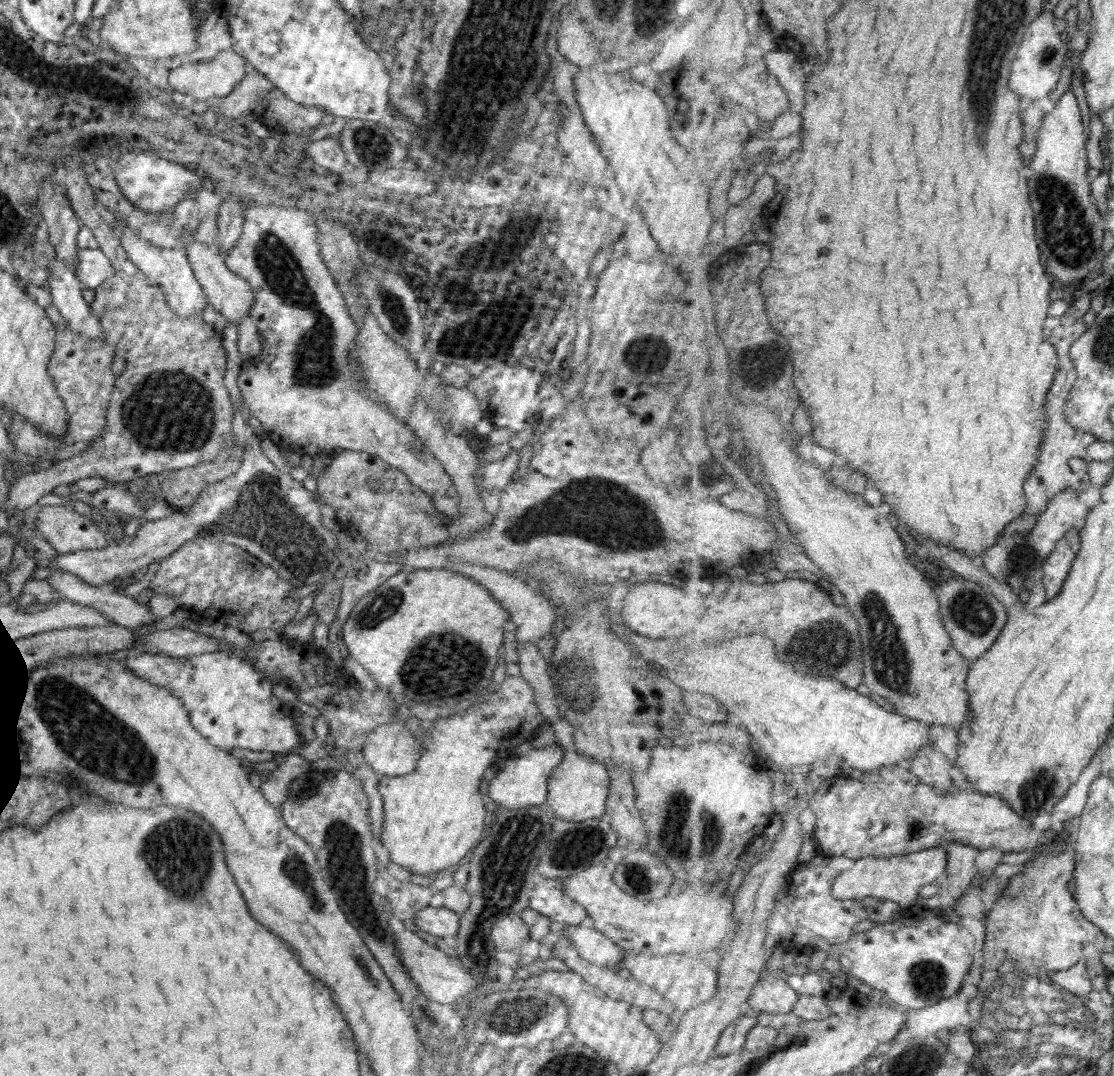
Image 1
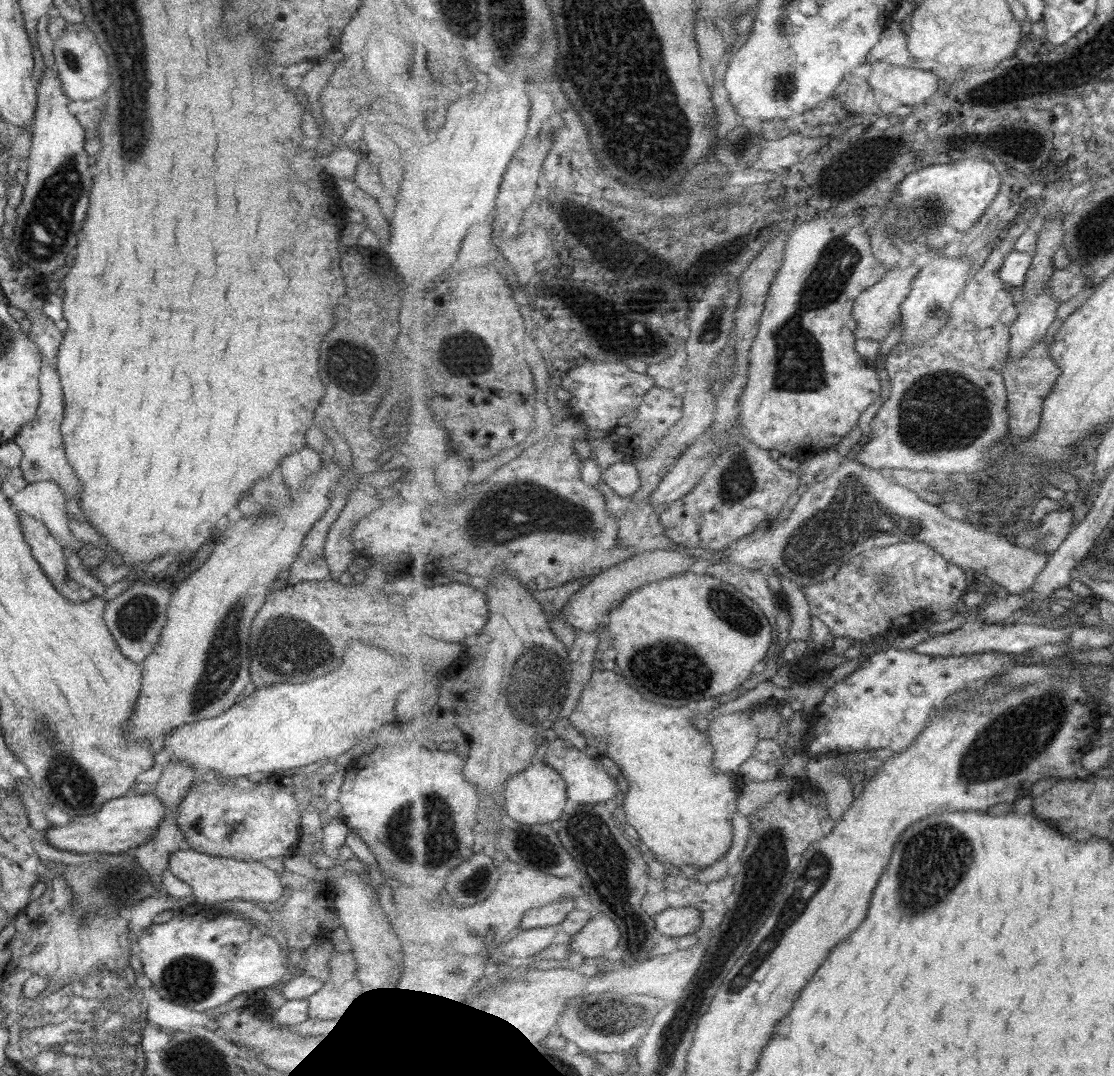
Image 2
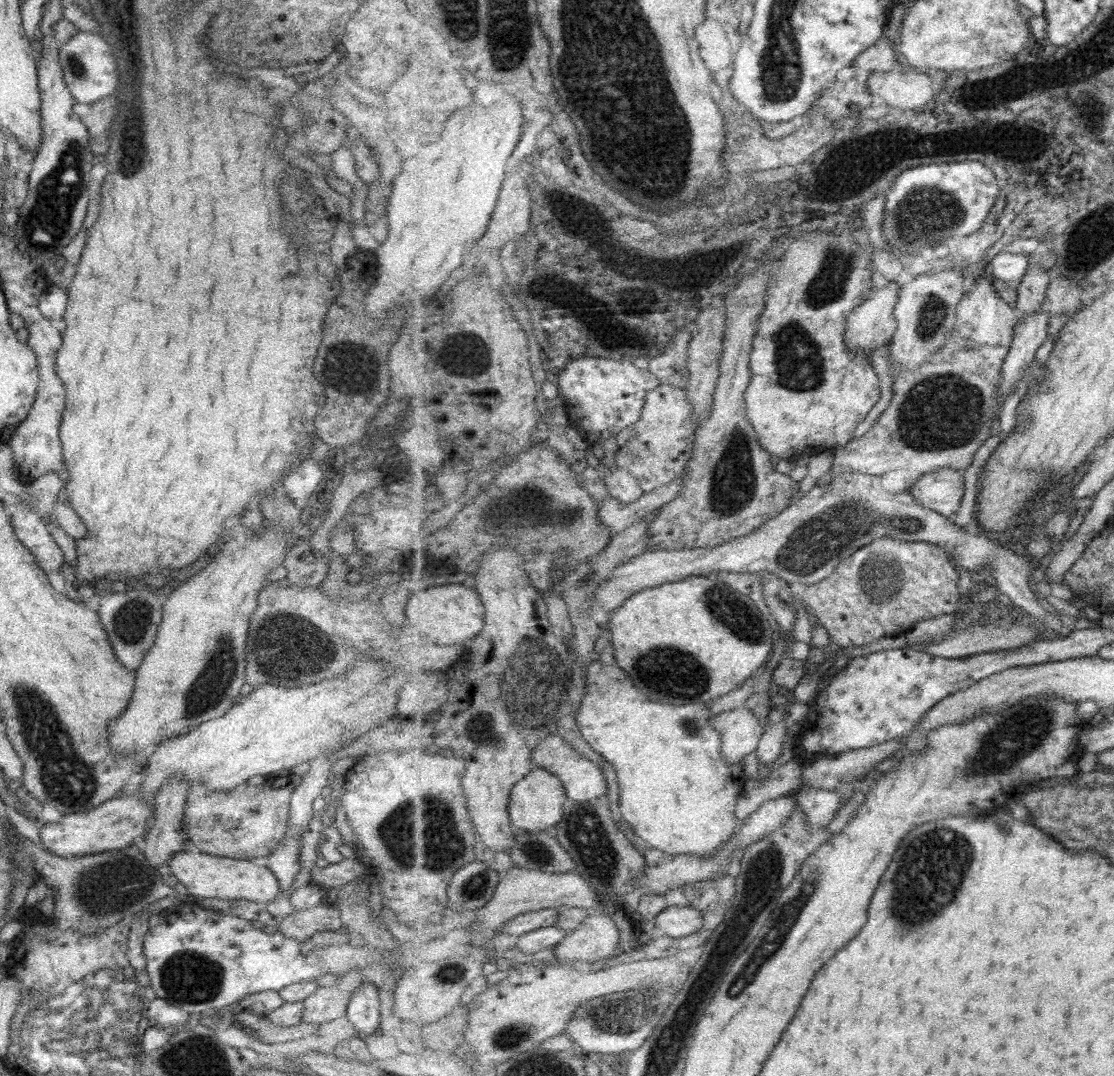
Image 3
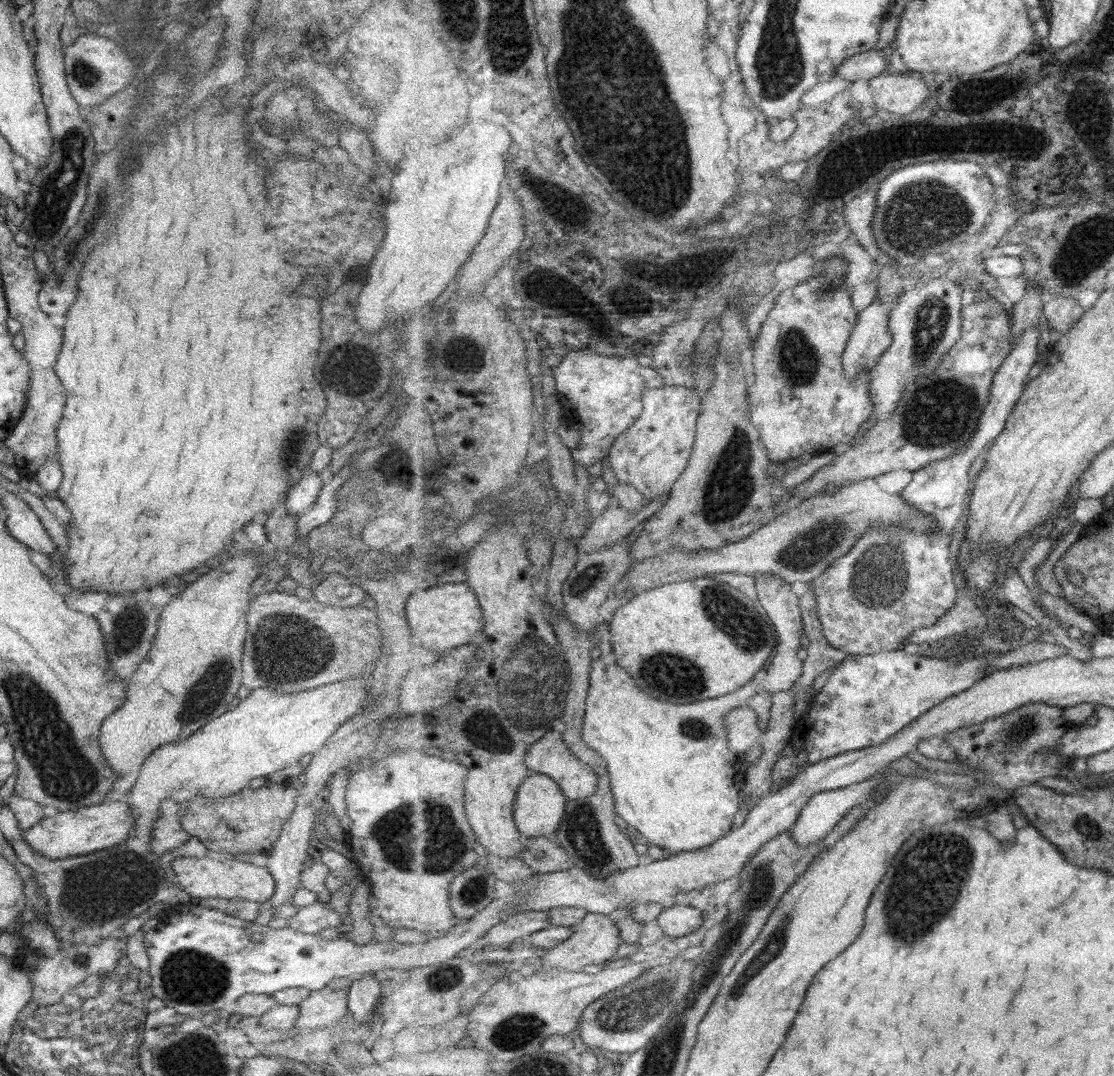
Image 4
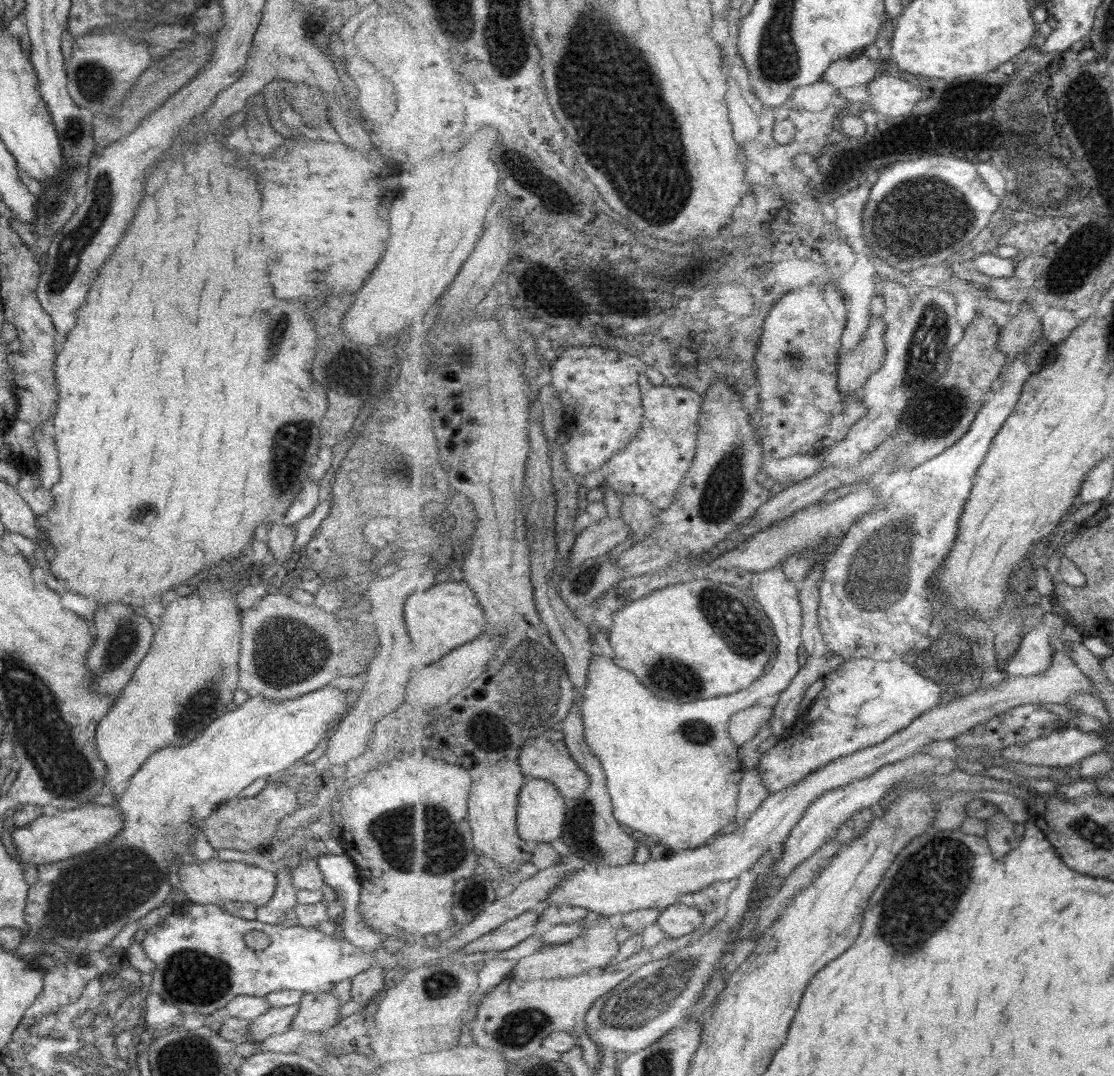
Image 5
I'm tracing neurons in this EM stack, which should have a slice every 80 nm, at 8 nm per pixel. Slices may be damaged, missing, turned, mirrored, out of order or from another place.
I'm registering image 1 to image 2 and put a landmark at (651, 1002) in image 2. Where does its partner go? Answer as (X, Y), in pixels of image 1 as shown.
(462, 1002)

